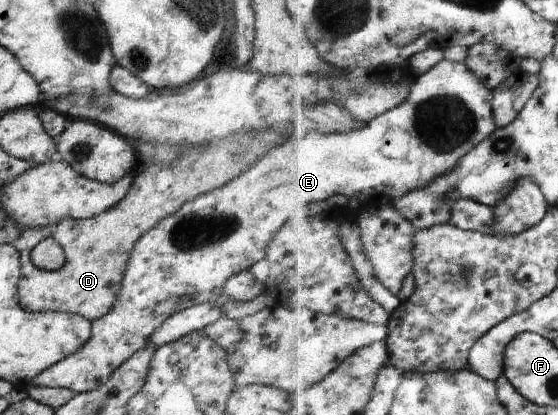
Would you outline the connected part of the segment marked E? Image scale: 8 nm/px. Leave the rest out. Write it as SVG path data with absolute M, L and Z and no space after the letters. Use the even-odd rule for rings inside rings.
M445 59L439 63L437 67L431 69L428 73L421 76L415 76L413 83L413 91L406 103L403 103L395 110L389 111L387 114L381 115L363 130L356 130L352 133L341 134L323 134L319 131L310 130L303 132L297 131L292 134L287 141L281 145L272 148L258 163L255 163L248 171L240 174L239 177L227 183L225 187L212 190L211 192L202 194L200 197L193 199L191 202L185 203L174 215L165 217L160 220L148 233L145 233L137 241L137 244L132 248L127 268L125 269L123 280L120 285L119 298L115 301L111 311L104 317L94 320L92 322L92 335L90 339L81 347L74 355L63 359L63 362L57 363L49 367L46 371L39 373L35 379L30 382L31 386L38 386L43 388L60 388L70 390L73 394L83 394L99 388L101 385L107 383L111 375L121 366L129 357L132 357L137 351L143 350L143 347L148 345L150 336L171 316L179 311L191 308L192 306L210 302L217 303L223 297L222 291L224 289L227 279L238 275L243 271L261 271L266 257L266 250L268 244L273 240L277 231L292 217L309 217L310 213L321 209L327 203L329 197L334 195L344 194L349 198L353 196L363 196L365 199L373 199L376 196L384 196L391 199L394 203L395 199L403 198L405 195L411 194L411 191L416 191L420 188L430 186L438 178L444 174L454 170L462 159L465 158L471 151L475 150L481 143L484 143L488 138L491 138L495 131L498 131L498 124L495 122L494 115L494 91L491 90L485 83L479 80L479 77L462 62L453 62Z

